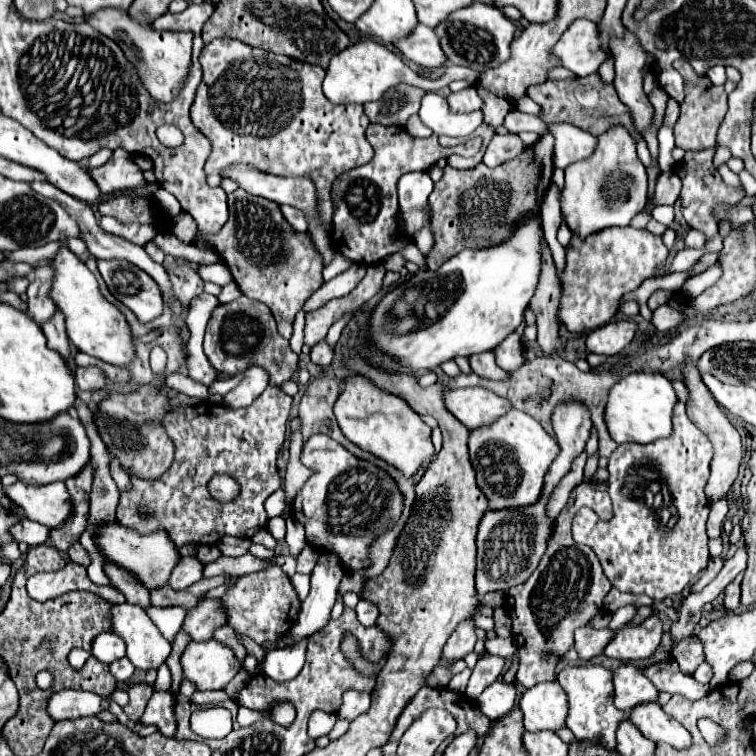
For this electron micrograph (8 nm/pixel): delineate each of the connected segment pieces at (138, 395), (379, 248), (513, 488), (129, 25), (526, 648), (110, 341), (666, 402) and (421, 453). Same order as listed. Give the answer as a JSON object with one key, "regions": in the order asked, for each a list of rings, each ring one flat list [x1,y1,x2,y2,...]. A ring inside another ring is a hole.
{"regions":[[[143,385,137,391,129,393,129,395,111,395,109,399,105,399,97,409,95,409,95,425,99,429,99,435,103,439,103,443,107,445,107,449,121,461,121,465,127,469,127,473,139,475,141,479,157,479,159,475,165,473,165,467,171,465,173,461,173,441,167,437,165,429,161,427,161,417,165,415,165,407,167,407,167,391,165,389,157,389,151,385]],[[369,125,367,141,375,149,375,157,367,165,339,175,335,181,335,229,331,239,339,253,343,253,353,263,371,265,405,249,405,245,411,243,409,237,395,237,399,213,397,181,409,171,429,169,437,163,437,135,419,139,409,135,403,127]],[[511,409,493,425,471,431,469,435,471,465,477,475,477,487,489,501,491,511,529,507,541,499,545,473,559,455,557,441,529,415]],[[101,9,87,17,87,21,97,27,103,35,113,39,125,53,127,61,133,63,143,87,159,103,173,101,185,83,191,67,191,35,179,31,157,31,151,23,139,23,129,15,127,9]],[[583,481,571,491,569,505,555,519,555,529,549,539,547,551,541,557,537,571,521,587,507,591,505,607,513,623,513,639,519,647,519,669,515,679,527,689,543,683,557,681,555,667,561,657,573,647,573,633,577,627,585,627,601,613,603,597,609,593,611,583,605,577,597,555,585,545,577,545,571,537,571,521,579,507,591,507,599,517,613,517,607,483]],[[63,247,51,261,55,269,55,281,51,289,51,299,63,311,67,323,69,341,91,357,97,357,109,365,127,367,133,361,133,335,125,315,111,305,99,291,95,275,85,267,85,263,67,247]],[[631,373,609,391,605,421,613,441,617,443,653,443,665,439,673,431,673,407,677,403,671,381,661,373]],[[363,375,345,377,345,385,335,403,335,417,349,441,395,465,405,475,413,477,419,465,435,455,435,447,431,443,431,427,409,407,409,403,405,403,405,399,389,395]]]}

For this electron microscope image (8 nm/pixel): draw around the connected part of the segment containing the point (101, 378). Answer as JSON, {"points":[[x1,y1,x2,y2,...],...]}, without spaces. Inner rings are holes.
{"points":[[89,365,89,367,77,367,77,387,81,391,97,391,103,389,107,383,107,375,103,369]]}

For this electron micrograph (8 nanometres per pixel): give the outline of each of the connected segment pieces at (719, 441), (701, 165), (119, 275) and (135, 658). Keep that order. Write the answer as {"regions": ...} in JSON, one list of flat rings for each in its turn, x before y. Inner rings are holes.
{"regions":[[[685,363,683,371,685,371,685,385,687,385,689,393,691,393,691,399,687,403,687,415,709,437,709,441,713,445,713,453,715,455,711,459,711,477,709,477,709,483,705,487,705,495,709,495,709,501,717,501,719,497,723,497,729,491,729,487,737,479,737,469,739,469,741,455,743,455,741,437,739,437,739,431,729,423,727,415,719,409,717,401,713,399,713,395,705,387,705,383,701,381,701,375,699,375,695,363]],[[705,149,705,151,687,151,683,157,683,165,681,169,685,169,681,181,683,181,683,189,681,189,681,213,683,219,687,221,687,225,691,229,699,229,707,235,707,239,711,239,717,233,717,221,713,217,713,207,717,203,739,203,745,197,743,189,733,189,729,185,723,183,721,175,715,171,713,167,713,155,715,149]],[[97,259,97,269,105,279,109,291,123,305,127,305,141,323,147,323,161,315,163,309,161,289,157,289,157,283,153,283,153,279,145,275,145,271,119,259,117,261],[113,267,115,267,115,289,113,289]],[[129,603,113,605,111,623,113,633,125,639,127,657,137,669,157,671,167,661,171,643,163,637,141,607]]]}

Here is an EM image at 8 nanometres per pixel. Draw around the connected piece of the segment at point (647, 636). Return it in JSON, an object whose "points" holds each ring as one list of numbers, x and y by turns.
{"points":[[653,615,641,625,623,625,615,633,613,641,605,647,605,655,611,659,619,659,623,663,641,661,657,651,661,637,661,621]]}

